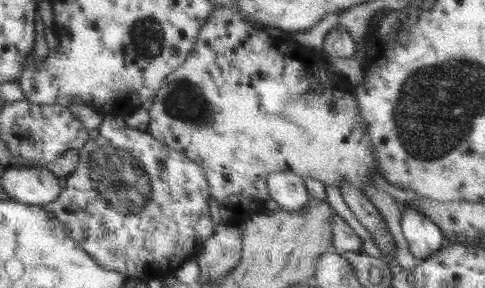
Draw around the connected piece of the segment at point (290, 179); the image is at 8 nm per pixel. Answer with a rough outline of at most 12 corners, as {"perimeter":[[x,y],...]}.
{"perimeter":[[293,171],[266,180],[271,207],[298,211],[311,198]]}

